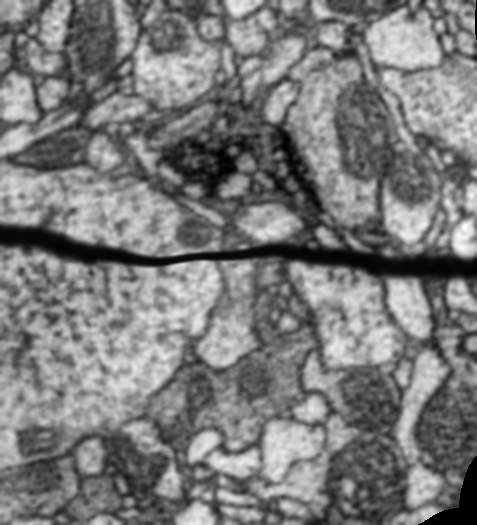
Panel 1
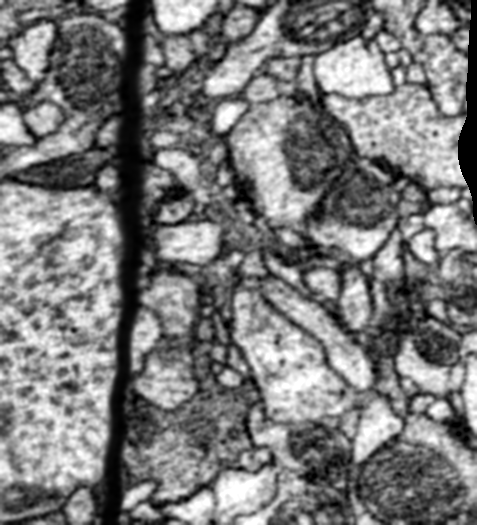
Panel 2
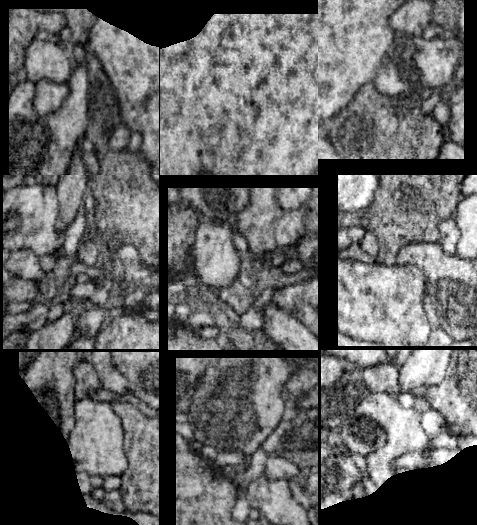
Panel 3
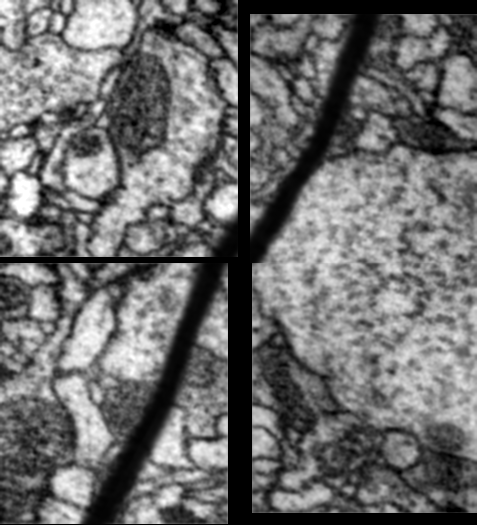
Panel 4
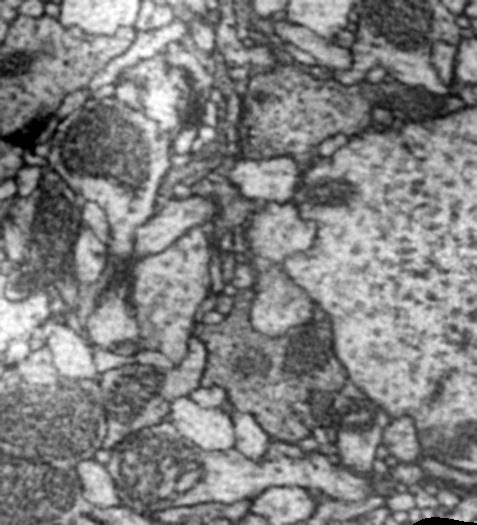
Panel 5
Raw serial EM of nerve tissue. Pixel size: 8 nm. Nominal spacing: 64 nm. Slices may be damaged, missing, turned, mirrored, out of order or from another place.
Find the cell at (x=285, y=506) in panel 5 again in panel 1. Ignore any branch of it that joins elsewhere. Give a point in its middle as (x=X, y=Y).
(x=198, y=519)

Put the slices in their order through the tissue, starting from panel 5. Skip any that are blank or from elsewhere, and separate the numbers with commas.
5, 3, 2, 1, 4

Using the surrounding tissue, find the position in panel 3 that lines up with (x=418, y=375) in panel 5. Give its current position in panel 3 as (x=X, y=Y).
(x=346, y=20)

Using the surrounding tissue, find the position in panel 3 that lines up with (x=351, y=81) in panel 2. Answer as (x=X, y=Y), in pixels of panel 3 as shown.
(x=107, y=436)

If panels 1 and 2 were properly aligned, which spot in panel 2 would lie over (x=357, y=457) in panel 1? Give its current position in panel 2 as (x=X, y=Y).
(x=308, y=507)

